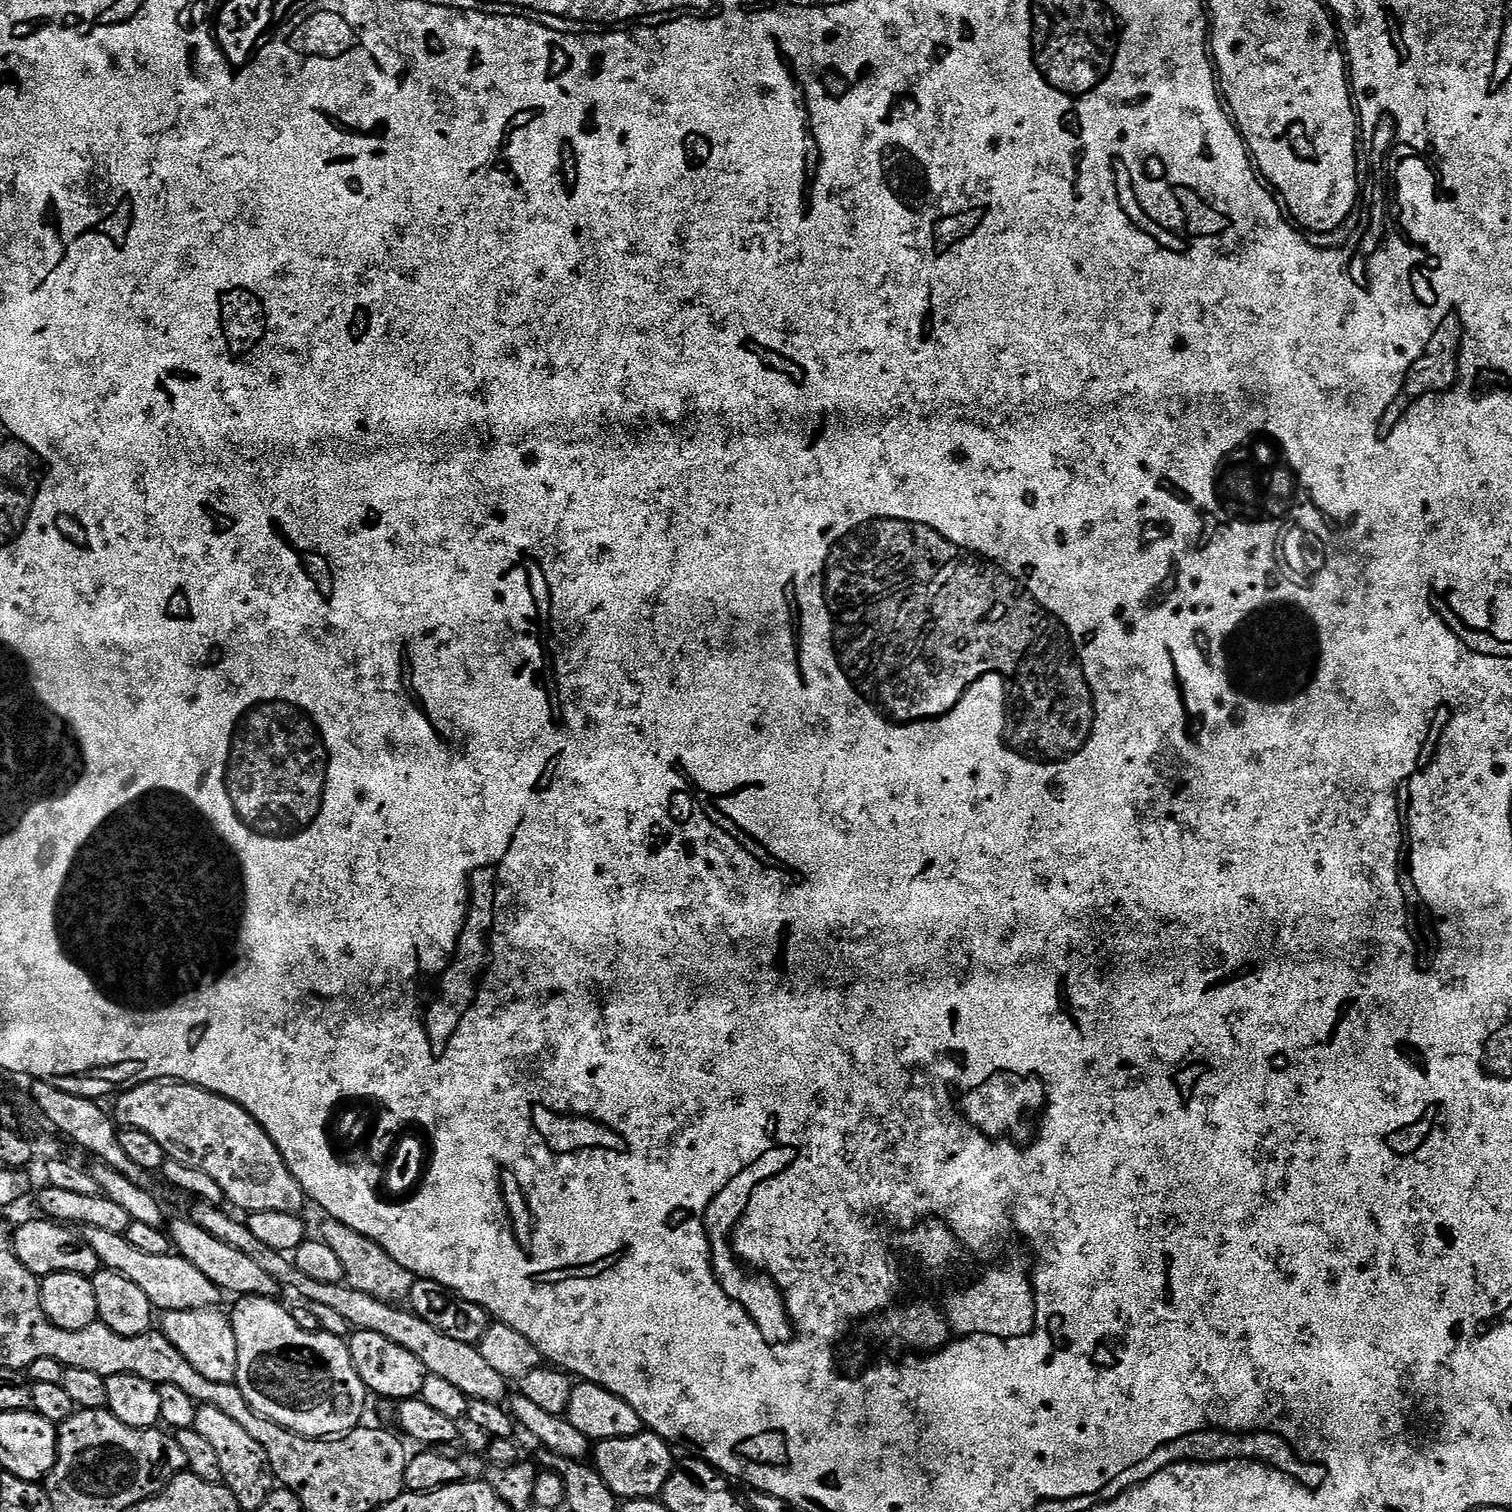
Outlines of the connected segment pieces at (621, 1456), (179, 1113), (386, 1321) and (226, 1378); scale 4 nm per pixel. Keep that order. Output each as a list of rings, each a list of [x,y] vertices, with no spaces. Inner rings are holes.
[[[647,1430],[630,1438],[602,1440],[595,1445],[594,1466],[602,1478],[606,1478],[606,1486],[614,1490],[621,1501],[651,1500],[659,1497],[664,1491],[670,1474],[676,1469],[678,1457],[675,1456],[673,1445]]]
[[[151,1080],[129,1087],[119,1093],[118,1099],[120,1101],[116,1104],[115,1115],[121,1125],[137,1128],[153,1136],[158,1146],[166,1150],[170,1160],[177,1160],[182,1162],[182,1166],[190,1166],[194,1170],[203,1170],[210,1174],[210,1178],[214,1178],[214,1182],[222,1186],[229,1205],[241,1204],[248,1214],[262,1210],[303,1213],[306,1197],[298,1178],[294,1178],[294,1174],[288,1169],[283,1154],[270,1138],[270,1134],[266,1134],[264,1127],[234,1101],[193,1084],[162,1080]]]
[[[196,1202],[193,1205],[190,1218],[194,1223],[202,1226],[206,1234],[214,1234],[214,1238],[226,1242],[226,1246],[234,1246],[242,1250],[242,1254],[247,1254],[255,1264],[262,1266],[262,1270],[266,1270],[266,1274],[270,1274],[270,1278],[274,1278],[274,1282],[281,1289],[293,1288],[298,1295],[308,1299],[305,1301],[309,1305],[331,1306],[336,1313],[342,1314],[342,1318],[346,1318],[346,1322],[352,1324],[353,1329],[382,1334],[382,1338],[390,1338],[390,1342],[402,1346],[402,1350],[410,1350],[410,1354],[414,1354],[418,1362],[422,1362],[429,1376],[446,1378],[446,1382],[458,1386],[458,1390],[462,1390],[462,1394],[466,1394],[469,1398],[499,1404],[505,1399],[504,1395],[505,1397],[509,1395],[509,1381],[504,1380],[502,1374],[498,1374],[498,1370],[488,1365],[477,1345],[446,1338],[442,1330],[434,1330],[430,1322],[422,1322],[422,1318],[418,1318],[407,1307],[370,1298],[370,1294],[362,1294],[362,1290],[349,1288],[347,1283],[317,1282],[315,1278],[309,1278],[308,1275],[302,1274],[302,1270],[298,1270],[295,1259],[291,1255],[263,1244],[243,1219],[235,1220],[230,1213],[223,1212],[225,1210],[223,1207],[214,1204]]]
[[[214,1307],[163,1313],[162,1332],[198,1374],[210,1378],[210,1382],[230,1384],[235,1381],[238,1370],[238,1342],[234,1338],[231,1319],[220,1311],[219,1307]]]

